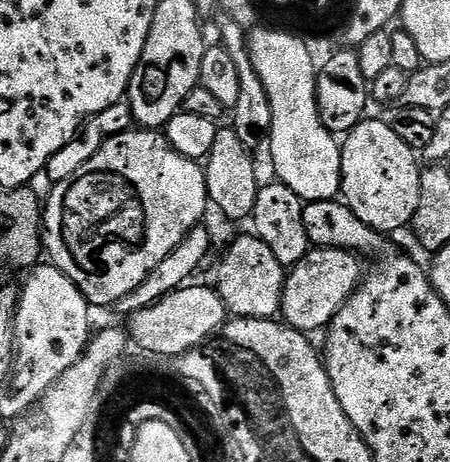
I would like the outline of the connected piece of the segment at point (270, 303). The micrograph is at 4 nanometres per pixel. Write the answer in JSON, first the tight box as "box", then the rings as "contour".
{"box":[216,232,287,319],"contour":[[[247,232],[227,248],[218,266],[216,289],[233,317],[273,319],[282,308],[282,286],[286,283],[286,275],[287,271],[280,260],[276,260],[272,248],[268,248],[257,234]]]}

